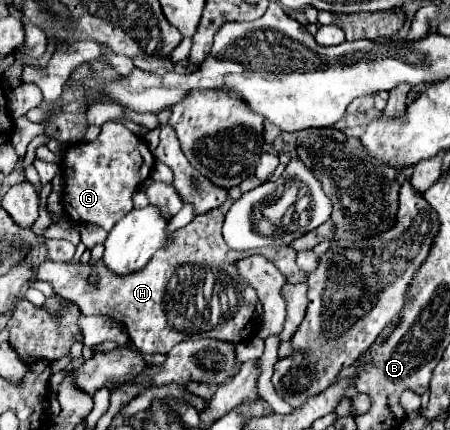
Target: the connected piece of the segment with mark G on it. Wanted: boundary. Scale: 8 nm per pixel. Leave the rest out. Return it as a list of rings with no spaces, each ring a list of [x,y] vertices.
[[[104,123],[96,141],[88,141],[88,143],[80,141],[80,143],[68,145],[64,155],[62,155],[62,169],[64,169],[64,179],[66,179],[64,193],[62,193],[62,203],[64,203],[68,219],[74,221],[74,223],[100,225],[102,229],[110,231],[112,225],[116,221],[120,221],[120,217],[124,217],[128,211],[132,211],[132,193],[142,183],[140,167],[144,165],[144,179],[146,179],[152,171],[154,161],[156,159],[150,153],[150,149],[146,147],[146,143],[142,139],[138,139],[134,133],[130,133],[120,123]]]

